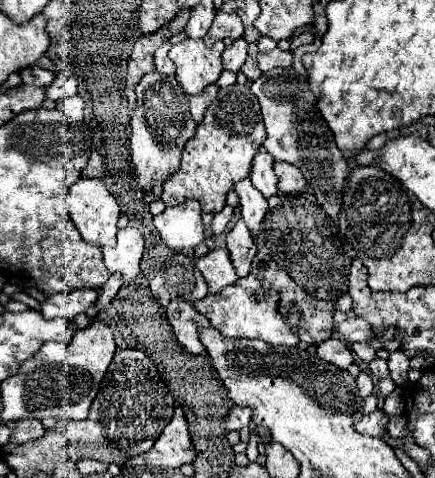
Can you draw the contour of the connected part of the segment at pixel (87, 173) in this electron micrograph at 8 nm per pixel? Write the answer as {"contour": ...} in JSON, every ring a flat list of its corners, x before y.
{"contour":[[93,151,93,153,91,153,89,163,87,163,87,167,83,169,83,173,81,173,81,175,83,175,83,177,95,177,95,179,101,179,101,177,105,175,103,157,101,157,97,151]]}

